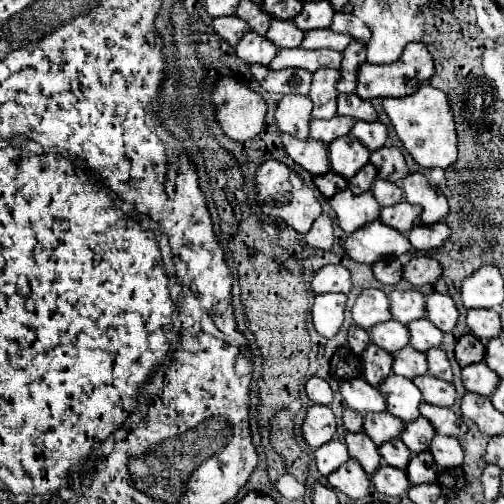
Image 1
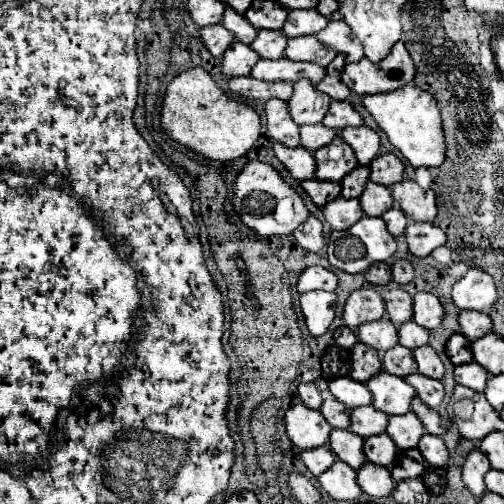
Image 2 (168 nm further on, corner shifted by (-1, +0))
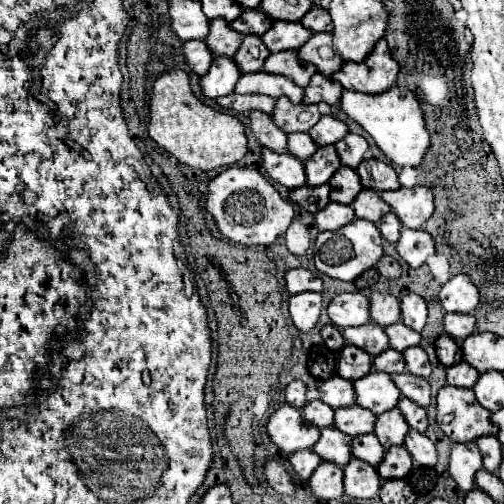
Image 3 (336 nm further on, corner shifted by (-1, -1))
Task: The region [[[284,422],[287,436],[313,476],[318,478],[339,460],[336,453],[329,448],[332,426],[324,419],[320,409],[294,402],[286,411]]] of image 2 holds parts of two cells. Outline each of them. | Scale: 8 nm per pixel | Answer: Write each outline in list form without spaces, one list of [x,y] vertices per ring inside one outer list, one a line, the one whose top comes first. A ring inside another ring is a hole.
[[[294,402],[286,411],[284,422],[287,436],[299,453],[329,444],[333,429],[322,416],[320,409]]]
[[[324,444],[318,448],[303,450],[300,452],[301,460],[307,466],[309,472],[316,478],[324,471],[328,470],[336,460],[339,460],[336,453],[329,448],[329,444]]]

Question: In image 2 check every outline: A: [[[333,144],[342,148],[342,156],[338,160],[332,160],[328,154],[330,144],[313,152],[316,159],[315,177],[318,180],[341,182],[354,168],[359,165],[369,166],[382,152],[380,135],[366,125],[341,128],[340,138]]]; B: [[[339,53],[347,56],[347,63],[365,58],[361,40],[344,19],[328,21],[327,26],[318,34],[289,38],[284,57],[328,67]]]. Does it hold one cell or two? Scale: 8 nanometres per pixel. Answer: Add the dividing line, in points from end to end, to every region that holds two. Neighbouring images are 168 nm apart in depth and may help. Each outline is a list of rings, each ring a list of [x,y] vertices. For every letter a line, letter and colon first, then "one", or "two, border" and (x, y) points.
A: two, border (339, 139), (343, 140), (353, 150), (354, 157), (359, 164)
B: two, border (315, 34), (320, 41), (331, 46), (338, 53)

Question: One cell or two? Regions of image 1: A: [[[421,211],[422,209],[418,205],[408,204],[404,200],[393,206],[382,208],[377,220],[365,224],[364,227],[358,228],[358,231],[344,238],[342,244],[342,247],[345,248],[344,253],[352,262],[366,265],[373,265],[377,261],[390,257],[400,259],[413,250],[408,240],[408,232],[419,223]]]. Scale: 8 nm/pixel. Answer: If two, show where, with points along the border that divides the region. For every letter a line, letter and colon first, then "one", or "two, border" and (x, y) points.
A: two, border (378, 219), (393, 227), (407, 235)

